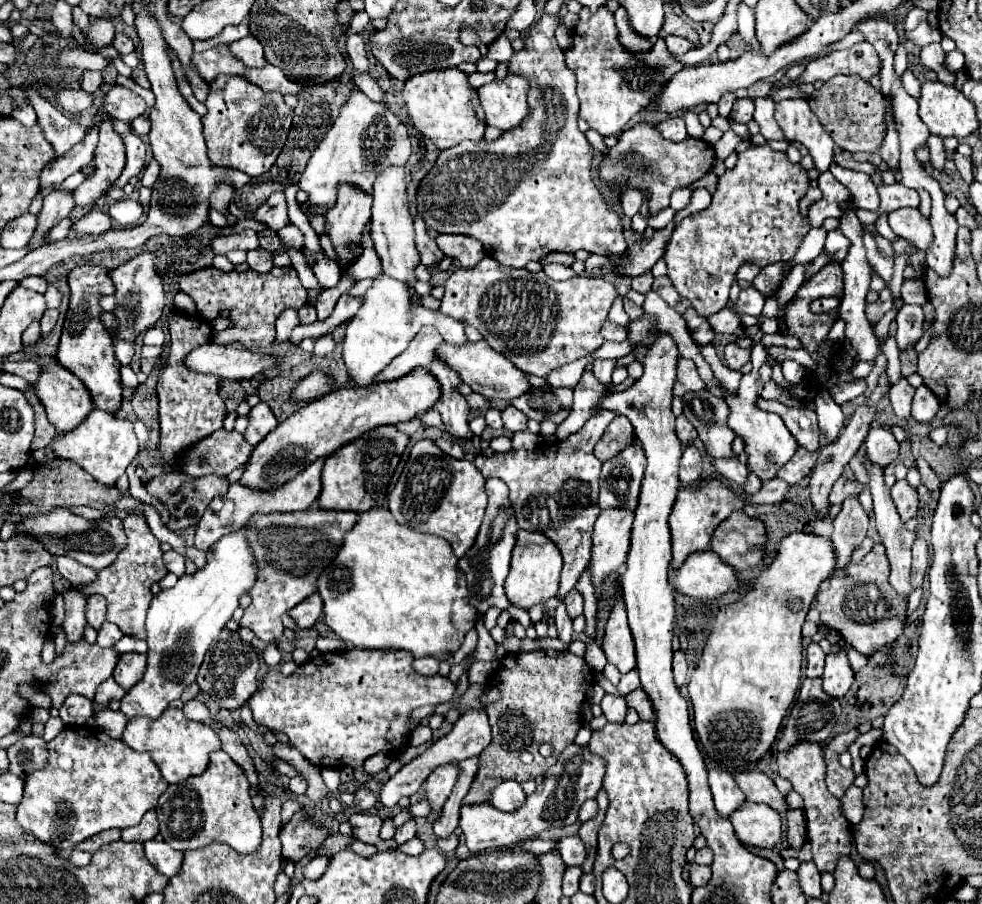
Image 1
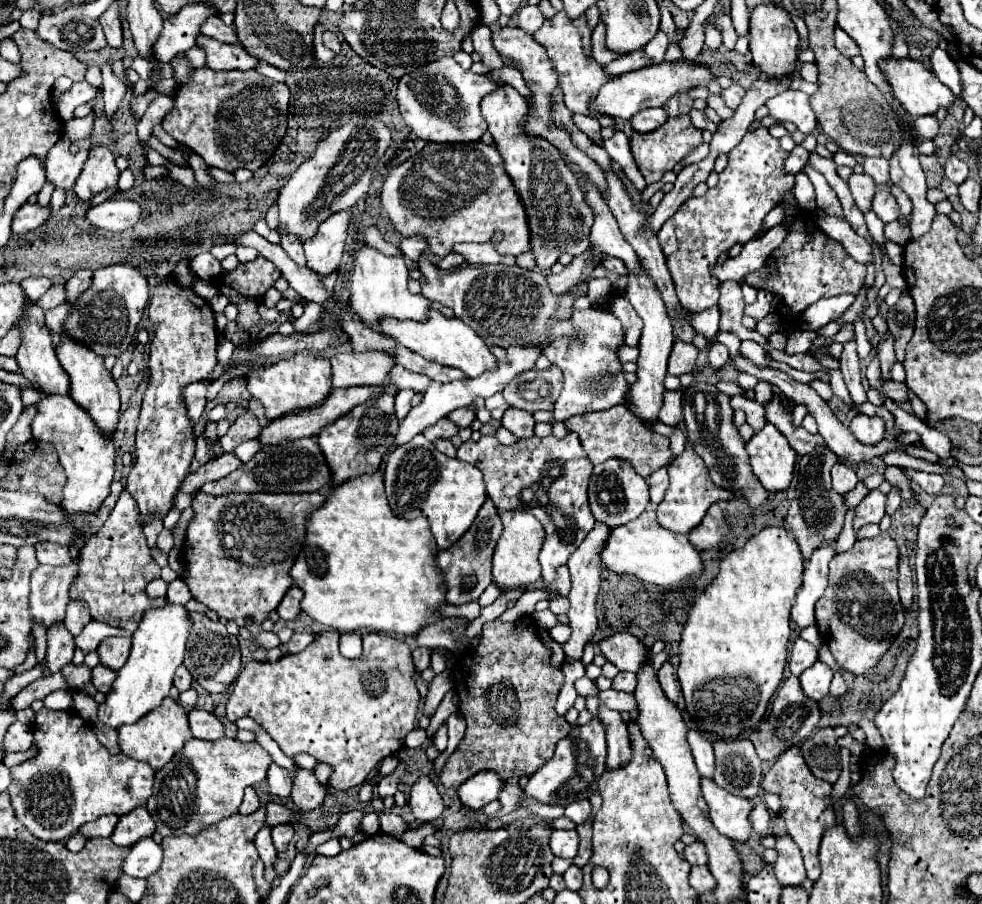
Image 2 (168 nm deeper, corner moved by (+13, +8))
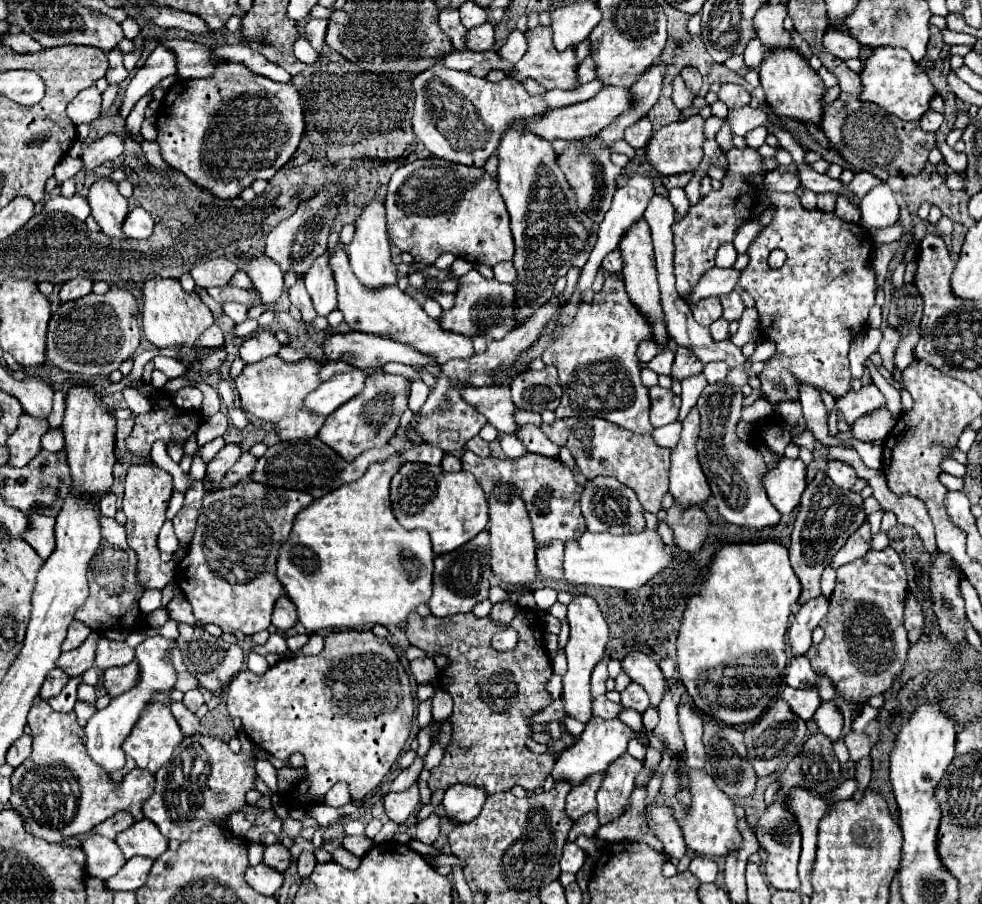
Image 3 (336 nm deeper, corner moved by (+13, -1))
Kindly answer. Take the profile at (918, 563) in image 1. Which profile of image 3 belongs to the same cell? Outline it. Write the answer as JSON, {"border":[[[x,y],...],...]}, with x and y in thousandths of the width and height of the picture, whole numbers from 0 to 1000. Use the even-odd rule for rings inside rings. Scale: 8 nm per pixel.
{"border":[[[927,654],[923,656],[923,667],[921,667],[921,691],[923,691],[923,698],[925,698],[927,711],[933,711],[935,705],[939,702],[941,683],[939,683],[939,674],[937,674],[933,660]]]}

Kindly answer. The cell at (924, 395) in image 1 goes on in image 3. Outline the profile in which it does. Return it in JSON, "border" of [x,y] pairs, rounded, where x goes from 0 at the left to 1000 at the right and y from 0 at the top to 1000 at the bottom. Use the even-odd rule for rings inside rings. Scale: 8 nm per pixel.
{"border":[[[886,424],[886,426],[880,426],[876,433],[866,433],[864,437],[855,439],[851,444],[851,450],[859,459],[859,466],[868,470],[878,459],[902,450],[902,441],[898,433],[890,424]]]}

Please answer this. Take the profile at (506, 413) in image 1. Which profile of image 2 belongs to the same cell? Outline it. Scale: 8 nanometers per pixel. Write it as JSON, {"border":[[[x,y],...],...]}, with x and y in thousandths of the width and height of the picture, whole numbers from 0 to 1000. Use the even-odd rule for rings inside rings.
{"border":[[[517,451],[511,462],[511,471],[517,473],[525,485],[542,485],[544,469],[546,469],[544,460],[530,451]]]}

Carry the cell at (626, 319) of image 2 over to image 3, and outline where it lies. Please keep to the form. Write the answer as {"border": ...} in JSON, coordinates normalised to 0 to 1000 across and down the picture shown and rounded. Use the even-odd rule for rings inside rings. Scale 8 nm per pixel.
{"border":[[[654,377],[650,382],[650,397],[652,399],[662,399],[666,393],[670,393],[670,384],[666,377]]]}

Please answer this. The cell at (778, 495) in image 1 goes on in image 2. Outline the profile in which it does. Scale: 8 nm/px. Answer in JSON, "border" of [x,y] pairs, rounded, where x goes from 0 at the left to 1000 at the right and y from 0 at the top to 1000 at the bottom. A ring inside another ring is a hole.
{"border":[[[699,491],[697,500],[682,511],[680,524],[682,524],[682,538],[678,542],[674,558],[668,562],[668,569],[670,569],[670,577],[676,584],[686,586],[690,591],[701,591],[705,584],[709,584],[725,558],[745,551],[745,544],[735,542],[725,535],[721,527],[721,518],[713,509],[713,504],[709,504],[705,491]]]}

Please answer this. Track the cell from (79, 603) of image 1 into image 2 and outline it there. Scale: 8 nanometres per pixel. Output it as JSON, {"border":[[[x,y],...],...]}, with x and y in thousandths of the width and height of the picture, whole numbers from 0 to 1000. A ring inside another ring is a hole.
{"border":[[[65,690],[53,692],[49,697],[49,739],[51,743],[61,743],[67,735],[73,732],[75,726],[75,704],[65,695]]]}

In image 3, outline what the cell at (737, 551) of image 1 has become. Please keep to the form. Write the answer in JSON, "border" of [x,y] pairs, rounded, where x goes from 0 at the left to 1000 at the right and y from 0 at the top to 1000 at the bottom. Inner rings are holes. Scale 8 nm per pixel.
{"border":[[[684,559],[680,563],[678,579],[686,587],[686,601],[690,607],[699,612],[707,612],[715,607],[723,583],[723,574],[717,563],[713,561],[692,563],[692,559]]]}

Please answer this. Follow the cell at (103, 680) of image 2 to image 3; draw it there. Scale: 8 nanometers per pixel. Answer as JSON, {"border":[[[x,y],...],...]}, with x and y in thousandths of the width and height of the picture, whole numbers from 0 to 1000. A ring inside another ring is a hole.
{"border":[[[130,733],[128,738],[118,738],[118,740],[108,740],[106,742],[106,762],[110,764],[112,771],[120,771],[122,767],[134,762],[138,756],[138,733]]]}

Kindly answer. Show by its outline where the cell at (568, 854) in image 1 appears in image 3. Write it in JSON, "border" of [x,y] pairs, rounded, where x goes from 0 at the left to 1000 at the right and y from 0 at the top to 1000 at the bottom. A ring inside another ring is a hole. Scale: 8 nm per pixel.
{"border":[[[578,930],[574,935],[574,944],[572,944],[572,950],[570,950],[570,959],[572,959],[572,963],[589,966],[591,959],[595,957],[595,950],[597,950],[597,944],[587,933],[580,933]]]}

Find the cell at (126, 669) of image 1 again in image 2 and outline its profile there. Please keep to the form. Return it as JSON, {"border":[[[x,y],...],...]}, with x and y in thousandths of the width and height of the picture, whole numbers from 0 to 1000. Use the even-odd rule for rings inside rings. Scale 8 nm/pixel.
{"border":[[[110,706],[104,708],[102,715],[98,717],[102,732],[114,741],[122,741],[132,723],[132,706]]]}

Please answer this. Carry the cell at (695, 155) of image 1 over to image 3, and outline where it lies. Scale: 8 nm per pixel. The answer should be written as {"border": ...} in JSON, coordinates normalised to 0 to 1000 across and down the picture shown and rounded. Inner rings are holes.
{"border":[[[713,127],[688,134],[668,145],[658,165],[658,178],[672,194],[688,194],[699,189],[709,189],[717,169],[715,147],[717,132]]]}

